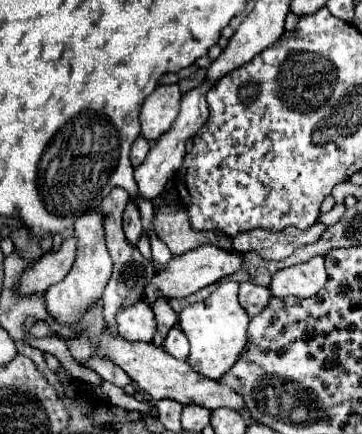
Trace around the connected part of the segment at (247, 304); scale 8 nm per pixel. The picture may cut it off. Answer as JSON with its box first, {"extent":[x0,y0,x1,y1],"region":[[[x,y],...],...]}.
{"extent":[239,281,271,317],"region":[[[251,281],[239,283],[239,303],[245,307],[249,317],[255,317],[259,311],[263,311],[269,297],[271,297],[271,291],[267,287],[253,285]]]}

